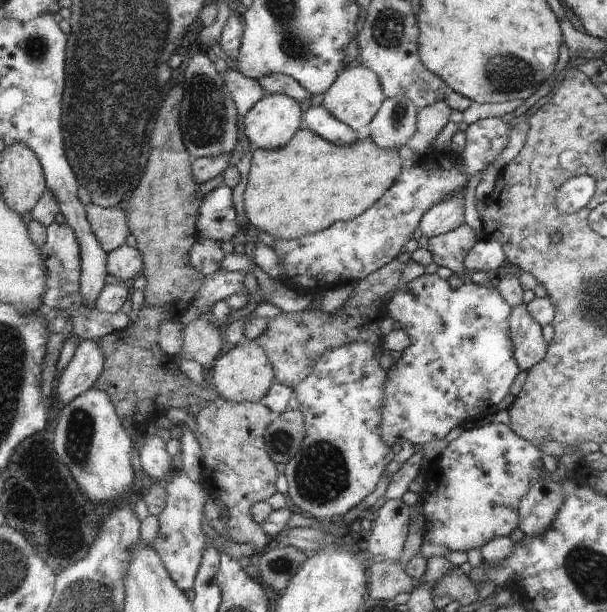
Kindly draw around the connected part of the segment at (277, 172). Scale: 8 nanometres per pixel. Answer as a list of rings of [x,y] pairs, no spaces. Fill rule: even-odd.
[[[311,128],[298,132],[292,143],[282,149],[257,148],[244,194],[247,217],[258,231],[290,241],[326,231],[339,221],[346,223],[358,219],[374,207],[400,176],[404,164],[398,150],[399,147],[380,149],[372,136],[361,139],[356,145],[342,147]]]

